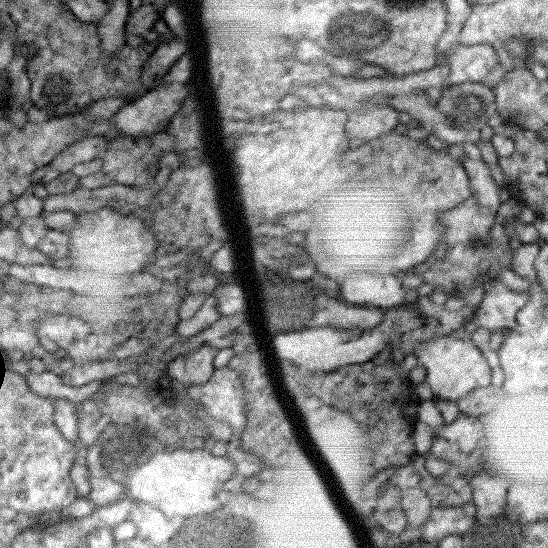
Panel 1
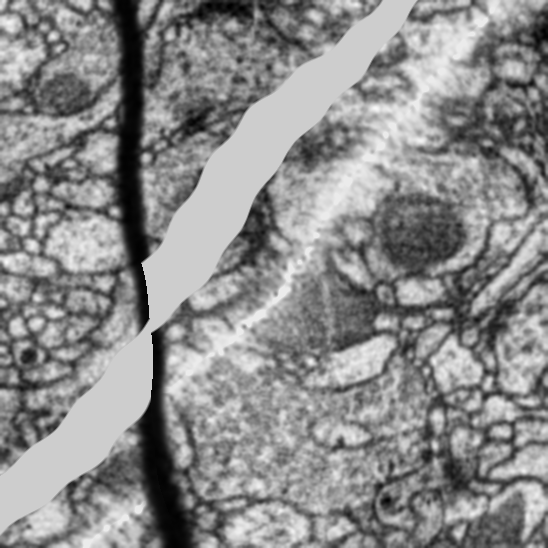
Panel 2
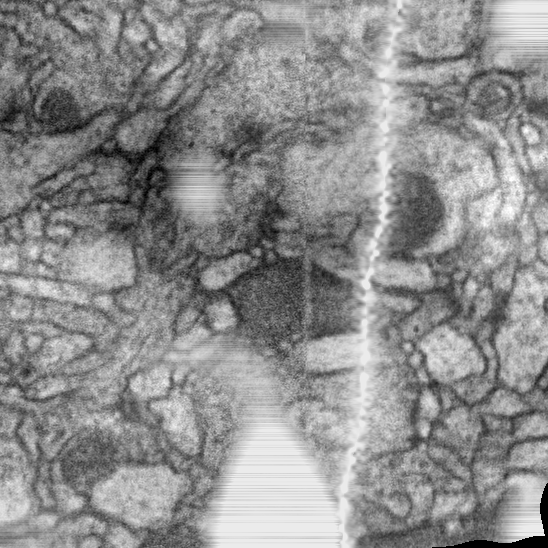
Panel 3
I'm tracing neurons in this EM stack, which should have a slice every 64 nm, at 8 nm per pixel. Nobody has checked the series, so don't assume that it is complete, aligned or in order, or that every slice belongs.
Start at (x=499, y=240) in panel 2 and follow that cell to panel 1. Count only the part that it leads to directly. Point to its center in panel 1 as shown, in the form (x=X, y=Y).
(x=473, y=252)

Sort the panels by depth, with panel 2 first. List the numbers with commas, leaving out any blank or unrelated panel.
2, 3, 1

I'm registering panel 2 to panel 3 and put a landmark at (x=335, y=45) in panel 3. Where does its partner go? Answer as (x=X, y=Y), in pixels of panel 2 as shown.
(x=290, y=28)

